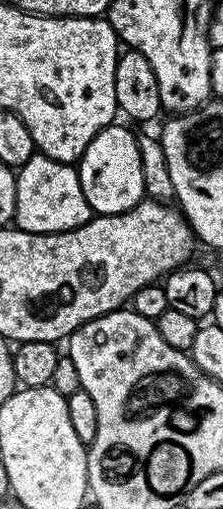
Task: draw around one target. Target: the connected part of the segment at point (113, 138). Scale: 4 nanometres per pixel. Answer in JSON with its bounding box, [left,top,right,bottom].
[77,124,146,215]

